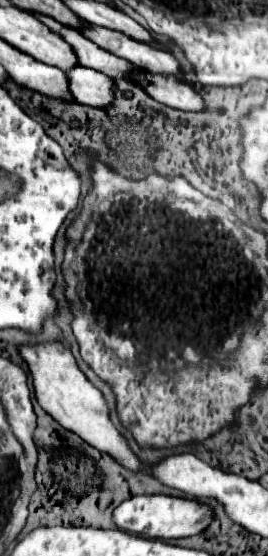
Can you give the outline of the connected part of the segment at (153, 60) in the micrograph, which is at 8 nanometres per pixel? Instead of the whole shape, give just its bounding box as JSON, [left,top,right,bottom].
[81,23,185,79]

